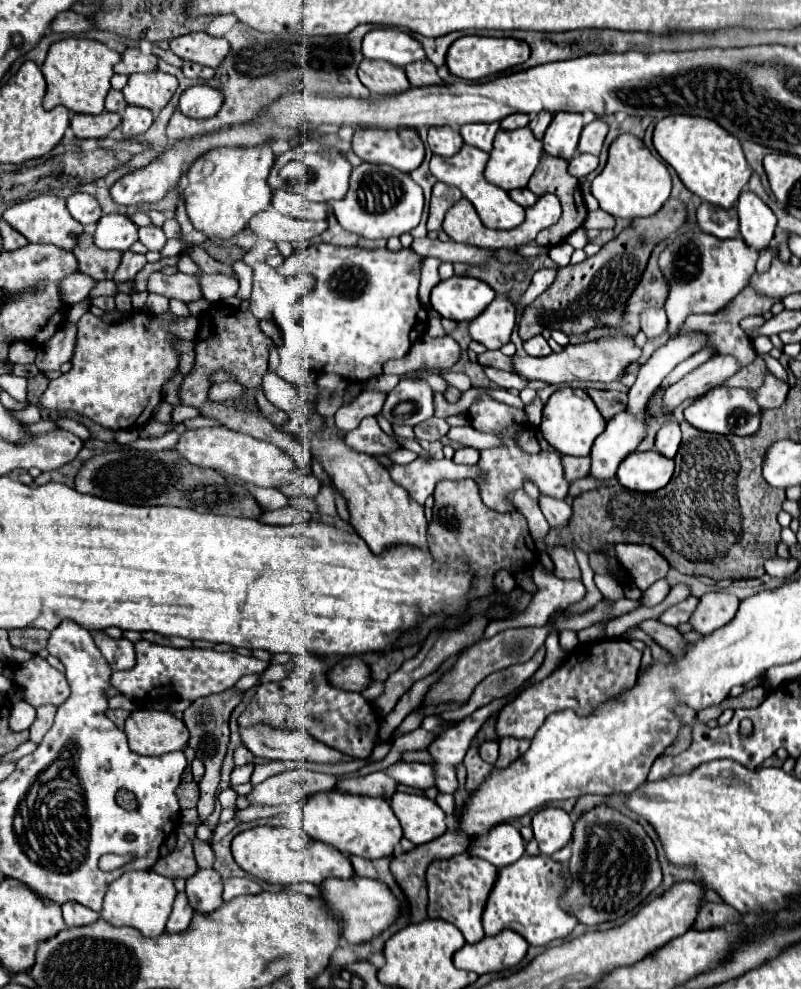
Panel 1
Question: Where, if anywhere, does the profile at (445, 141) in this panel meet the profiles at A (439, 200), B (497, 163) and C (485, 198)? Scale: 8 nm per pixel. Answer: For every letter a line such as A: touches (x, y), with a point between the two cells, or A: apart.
A: apart
B: apart
C: touches (448, 156)

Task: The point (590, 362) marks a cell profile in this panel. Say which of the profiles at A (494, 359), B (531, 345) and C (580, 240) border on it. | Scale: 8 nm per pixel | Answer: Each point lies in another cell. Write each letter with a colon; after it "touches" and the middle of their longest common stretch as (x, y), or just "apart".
A: touches (511, 363)
B: touches (540, 356)
C: apart

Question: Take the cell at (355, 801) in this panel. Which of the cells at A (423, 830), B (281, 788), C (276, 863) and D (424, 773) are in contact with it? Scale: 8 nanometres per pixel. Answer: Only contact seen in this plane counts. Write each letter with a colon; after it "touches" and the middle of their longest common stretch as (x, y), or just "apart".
A: touches (396, 817)
B: touches (323, 791)
C: touches (324, 842)
D: apart

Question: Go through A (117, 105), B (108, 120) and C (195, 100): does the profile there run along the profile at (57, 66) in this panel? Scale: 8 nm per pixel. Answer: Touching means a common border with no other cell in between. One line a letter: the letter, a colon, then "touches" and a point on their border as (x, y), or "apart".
A: touches (105, 98)
B: touches (88, 113)
C: apart

